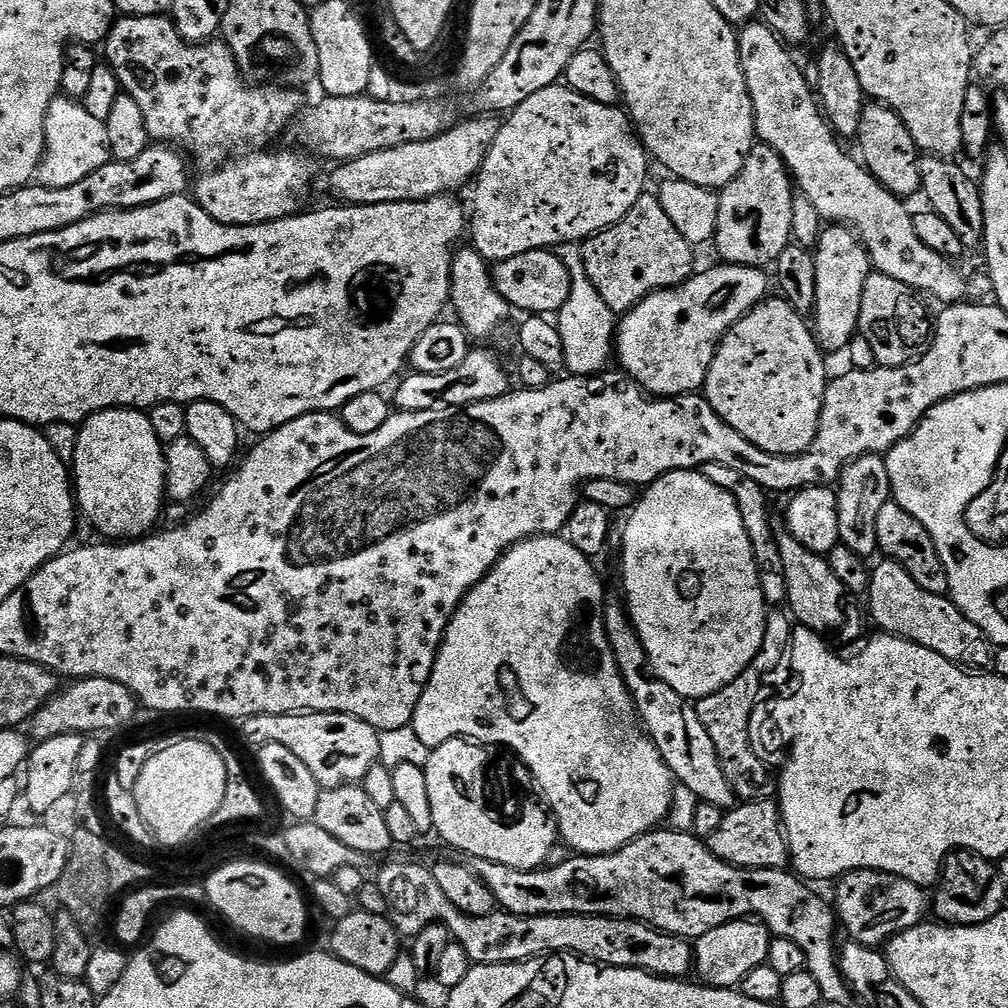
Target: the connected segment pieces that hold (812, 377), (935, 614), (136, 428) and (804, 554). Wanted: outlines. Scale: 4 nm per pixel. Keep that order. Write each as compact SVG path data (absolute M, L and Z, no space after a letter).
M765 299L764 303L756 305L720 341L716 356L708 368L708 377L704 379L702 392L711 402L712 409L731 428L754 442L761 453L801 456L803 452L807 452L816 437L830 373L824 365L825 353L809 321L807 324L804 321L807 319L787 299L772 299Z
M885 559L872 572L872 583L868 585L866 599L872 616L876 619L877 629L885 633L900 636L904 640L914 642L918 646L926 646L942 658L961 665L969 670L988 670L992 668L994 645L987 634L948 596L930 594L930 590L922 590L918 582L904 567L894 560Z
M112 408L109 412L100 412L97 416L91 416L84 421L78 432L78 439L75 441L76 448L76 468L74 464L74 476L77 483L84 486L85 490L92 492L88 496L88 500L92 503L92 508L96 511L96 520L100 523L100 528L105 532L108 538L143 538L157 527L156 523L160 520L160 511L166 503L166 489L168 486L168 462L165 460L166 448L162 443L159 434L154 430L151 419L143 411L135 408Z
M785 534L781 540L779 537L778 548L779 544L780 560L784 563L786 604L792 607L799 623L831 638L837 645L854 643L864 632L864 620L860 617L859 606L848 601L849 593L834 574L831 563L821 553L806 550L791 534Z

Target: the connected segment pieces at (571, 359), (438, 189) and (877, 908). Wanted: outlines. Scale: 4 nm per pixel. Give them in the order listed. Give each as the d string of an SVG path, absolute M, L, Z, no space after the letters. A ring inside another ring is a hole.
M562 244L556 250L571 274L572 299L558 313L556 325L562 334L564 365L569 370L606 370L615 353L616 314L602 301L586 272L584 252L577 244Z
M480 118L484 120L472 120L469 124L463 124L463 122L457 123L449 132L443 132L440 136L436 136L432 140L426 142L414 142L413 144L407 144L406 146L400 146L398 148L391 148L390 150L382 150L381 152L372 152L369 156L363 156L360 160L352 160L344 162L339 165L340 170L332 178L332 188L341 196L343 203L348 206L361 206L364 204L403 204L405 202L423 202L426 200L432 200L436 196L443 196L445 194L455 193L455 188L460 188L464 183L471 181L473 177L479 173L480 169L484 167L485 157L489 154L489 149L492 148L497 136L501 132L501 125L495 124L495 119L492 118Z
M859 868L857 872L847 872L839 877L836 888L836 900L834 908L838 913L838 920L841 925L848 927L848 932L860 944L865 944L865 949L876 950L879 946L887 945L889 940L899 936L908 928L913 928L925 919L924 916L924 892L921 885L910 882L901 876L891 876L889 872L879 872L873 868Z

